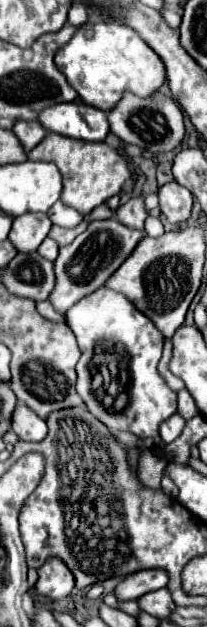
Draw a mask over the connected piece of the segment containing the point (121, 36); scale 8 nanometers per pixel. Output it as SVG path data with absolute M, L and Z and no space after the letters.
M88 21L80 27L76 27L72 39L58 49L54 61L56 61L56 67L66 75L66 79L74 87L74 91L82 97L82 101L92 107L102 109L104 113L108 113L116 105L116 101L122 97L124 91L132 91L138 97L146 97L146 95L152 95L154 91L158 91L166 79L166 69L164 69L162 59L148 47L148 43L134 29L120 25L120 23Z

